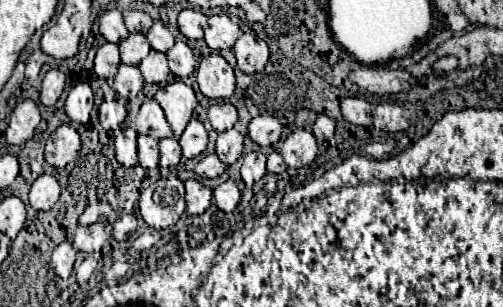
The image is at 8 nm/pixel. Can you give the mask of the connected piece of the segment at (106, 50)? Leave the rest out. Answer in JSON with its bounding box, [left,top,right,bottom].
[93,44,119,80]

